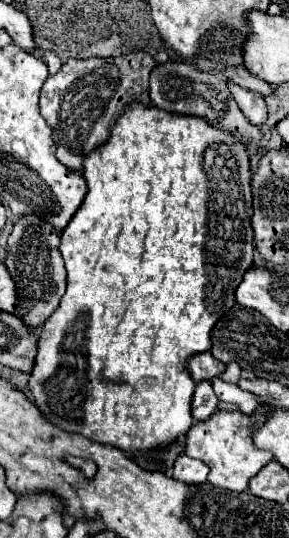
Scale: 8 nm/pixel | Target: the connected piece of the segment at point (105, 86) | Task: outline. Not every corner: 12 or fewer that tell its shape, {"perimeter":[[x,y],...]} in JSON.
{"perimeter":[[147,52],[67,60],[39,108],[61,164],[109,138],[127,102],[151,104]]}

